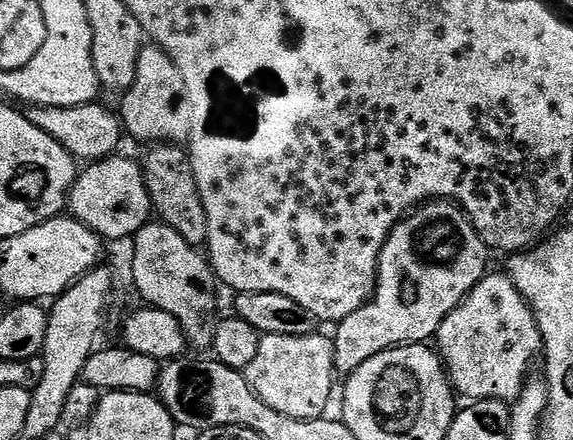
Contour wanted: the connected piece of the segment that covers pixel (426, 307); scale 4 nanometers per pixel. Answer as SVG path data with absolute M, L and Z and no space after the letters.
M432 200L424 202L422 206L412 210L402 222L399 222L395 226L391 235L387 237L387 242L384 244L382 252L379 254L379 272L375 279L375 293L371 295L371 300L361 308L357 308L357 312L353 312L353 316L349 316L334 327L335 334L333 333L333 341L335 343L336 371L340 375L350 376L357 368L361 368L361 364L365 364L365 360L369 360L381 352L392 350L395 346L423 344L428 341L426 338L434 339L439 333L445 316L449 316L449 312L453 312L453 308L461 305L467 293L488 273L487 257L489 257L487 245L483 243L481 236L475 231L475 225L471 223L471 219L467 217L462 206L456 206L455 203L446 200Z

